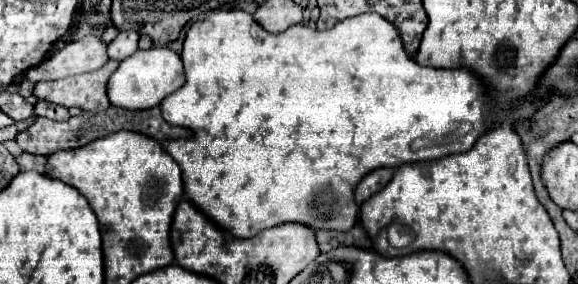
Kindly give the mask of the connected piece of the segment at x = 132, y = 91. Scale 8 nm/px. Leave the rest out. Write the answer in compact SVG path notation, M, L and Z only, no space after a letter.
M153 46L149 50L137 50L133 56L125 58L119 68L111 74L107 84L107 96L113 106L125 110L147 110L157 106L173 90L181 88L185 82L183 62L179 54L165 46Z

